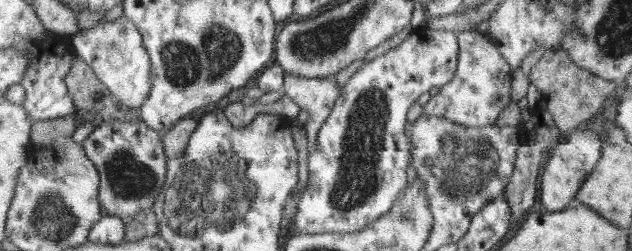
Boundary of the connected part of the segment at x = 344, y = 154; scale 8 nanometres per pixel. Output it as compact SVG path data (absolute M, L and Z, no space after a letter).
M425 27L417 28L393 50L370 59L349 78L331 115L319 130L317 145L310 151L308 184L295 213L297 233L355 233L392 211L393 204L412 178L412 148L405 129L407 113L421 95L453 81L460 62L458 36L445 29L433 31L433 59L425 59Z

